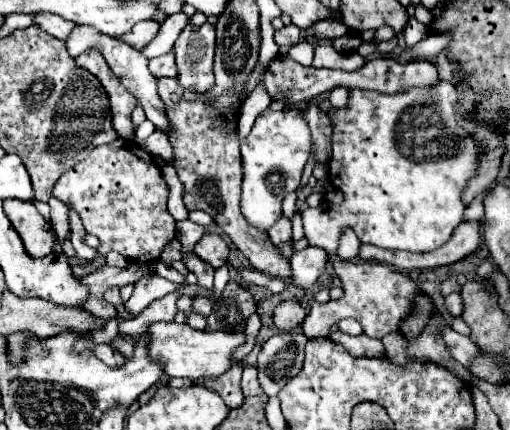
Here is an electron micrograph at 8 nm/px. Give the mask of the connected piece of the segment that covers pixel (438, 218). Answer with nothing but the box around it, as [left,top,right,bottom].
[328,80,480,252]

